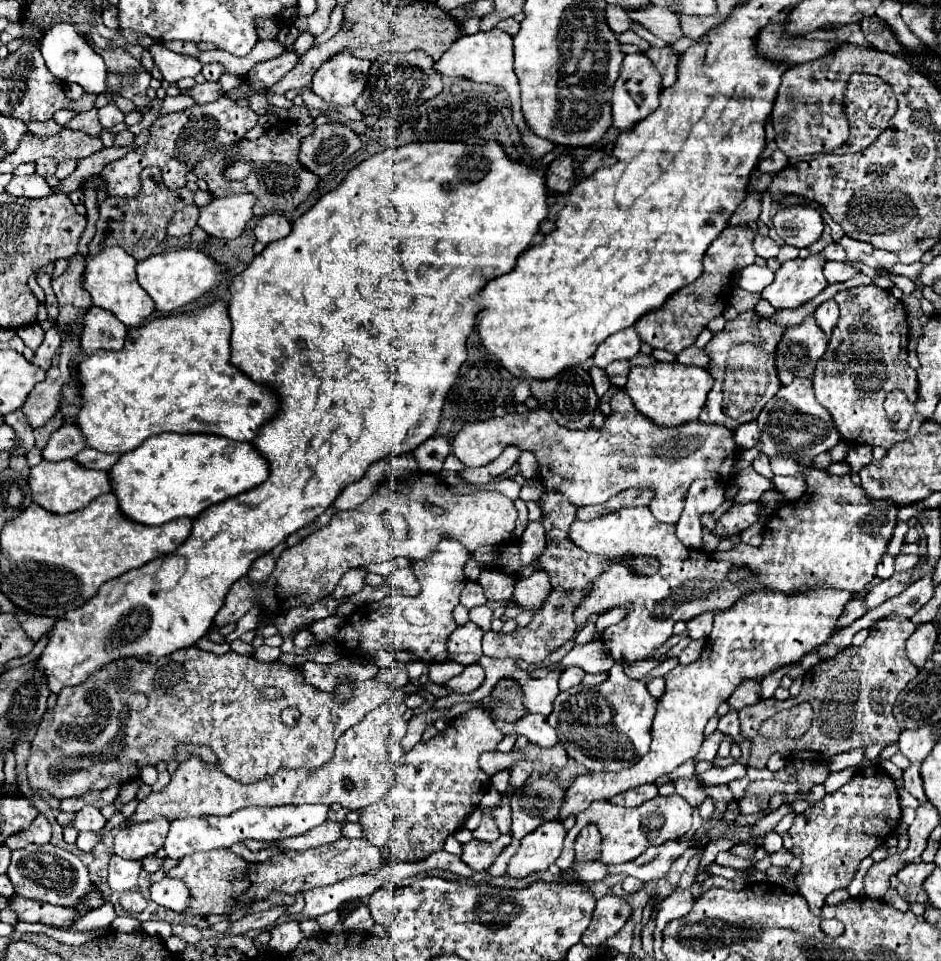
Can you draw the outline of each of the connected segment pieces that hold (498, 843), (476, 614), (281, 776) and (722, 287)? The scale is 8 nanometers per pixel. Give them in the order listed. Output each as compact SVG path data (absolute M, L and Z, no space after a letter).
M501 835L495 842L483 842L472 839L471 842L463 844L461 860L471 870L487 870L495 858L503 852L503 849L511 844L510 835Z
M479 606L469 610L469 618L481 628L481 630L491 630L491 620L493 620L493 610L489 610L487 606Z
M385 702L377 707L373 712L365 714L365 718L355 724L353 728L349 728L345 732L345 736L339 738L339 746L335 750L335 756L331 758L331 762L327 762L325 766L321 766L319 770L305 770L305 768L297 768L297 770L277 770L277 774L263 778L261 782L253 782L253 784L243 784L237 782L235 778L229 778L221 766L217 766L217 762L213 766L209 766L207 762L203 762L197 756L189 756L185 762L181 762L175 770L175 774L171 776L171 782L161 790L161 792L151 792L145 800L139 802L135 816L129 822L145 822L145 820L153 820L157 816L165 816L169 822L177 820L177 818L187 818L187 816L205 816L205 814L215 814L215 816L227 816L235 810L247 808L247 806L281 806L281 804L335 804L339 802L343 808L355 810L355 808L365 808L377 800L381 800L389 788L395 786L397 782L397 770L405 764L399 764L399 758L403 754L400 747L400 755L398 755L398 766L393 762L389 748L387 748L387 739L390 736L390 719L389 702Z
M729 224L707 248L703 258L703 274L689 286L671 294L661 308L647 312L643 318L635 322L635 330L641 336L641 340L647 342L651 348L663 348L671 354L679 354L683 348L691 346L697 340L699 332L713 318L725 312L731 298L733 272L737 268L741 270L755 262L757 254L753 254L753 238L755 238L755 230L749 224L741 224L741 226Z

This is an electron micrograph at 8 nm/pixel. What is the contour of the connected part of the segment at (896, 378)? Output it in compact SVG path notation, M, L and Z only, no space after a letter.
M869 284L837 292L835 302L839 304L841 316L833 328L827 352L819 358L813 374L817 402L831 412L839 434L853 446L869 444L891 448L895 442L915 438L923 424L921 416L915 416L909 432L899 434L891 430L883 410L883 400L889 390L903 390L909 402L917 400L917 372L907 364L909 326L901 300L889 290Z

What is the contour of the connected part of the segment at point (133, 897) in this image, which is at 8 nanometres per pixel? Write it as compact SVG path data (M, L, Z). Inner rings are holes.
M125 892L123 896L121 896L121 906L123 906L123 910L127 910L127 912L143 912L145 910L145 896L141 894L141 892Z

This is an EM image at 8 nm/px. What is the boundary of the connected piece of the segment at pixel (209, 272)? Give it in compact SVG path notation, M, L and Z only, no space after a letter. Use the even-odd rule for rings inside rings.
M181 248L165 254L149 256L147 260L137 264L137 280L141 288L153 298L155 308L161 312L173 312L185 304L195 302L203 294L215 290L219 284L231 280L247 268L248 264L237 264L235 268L223 268L219 262L215 262L207 252L197 248Z

